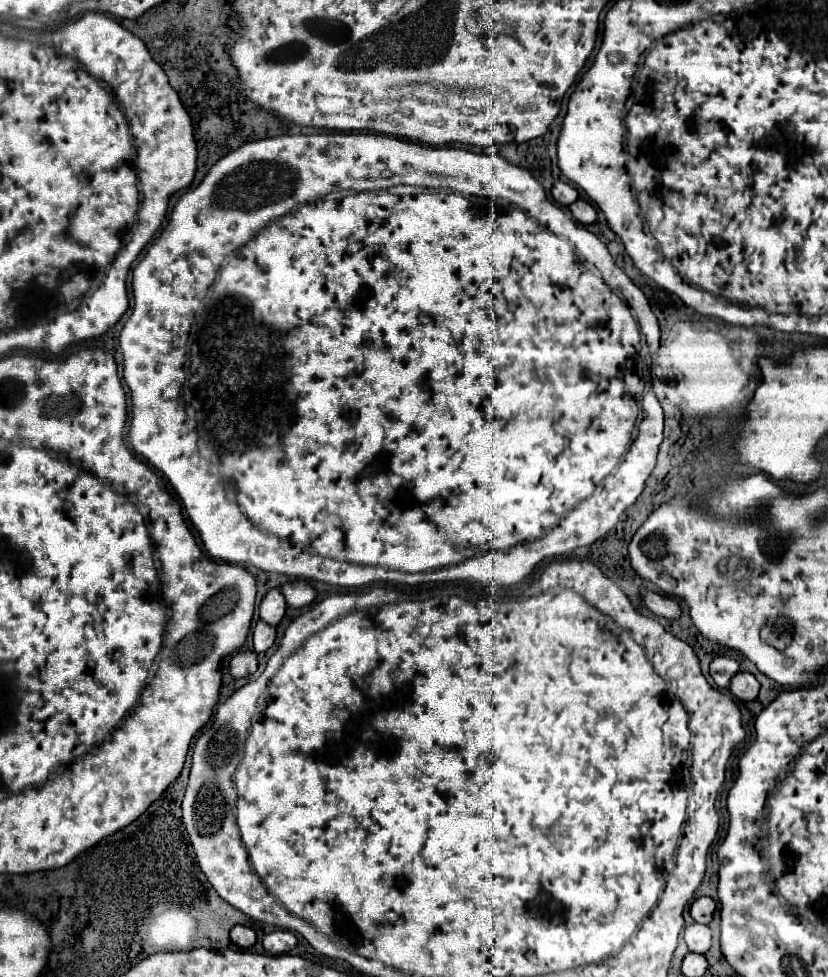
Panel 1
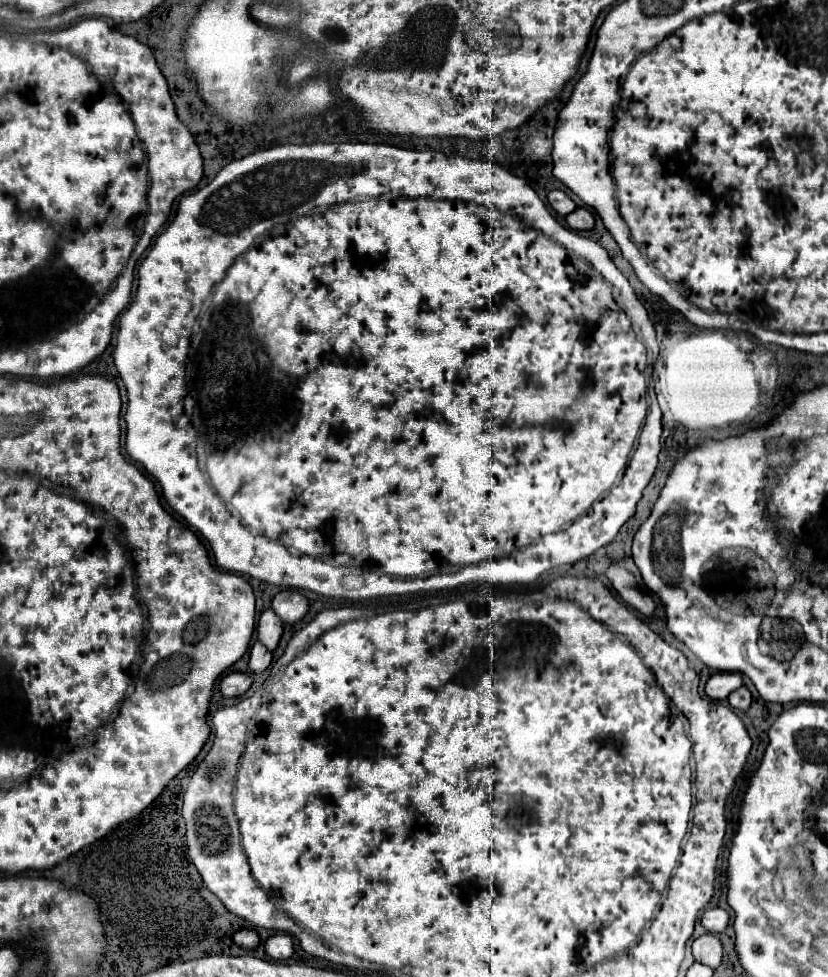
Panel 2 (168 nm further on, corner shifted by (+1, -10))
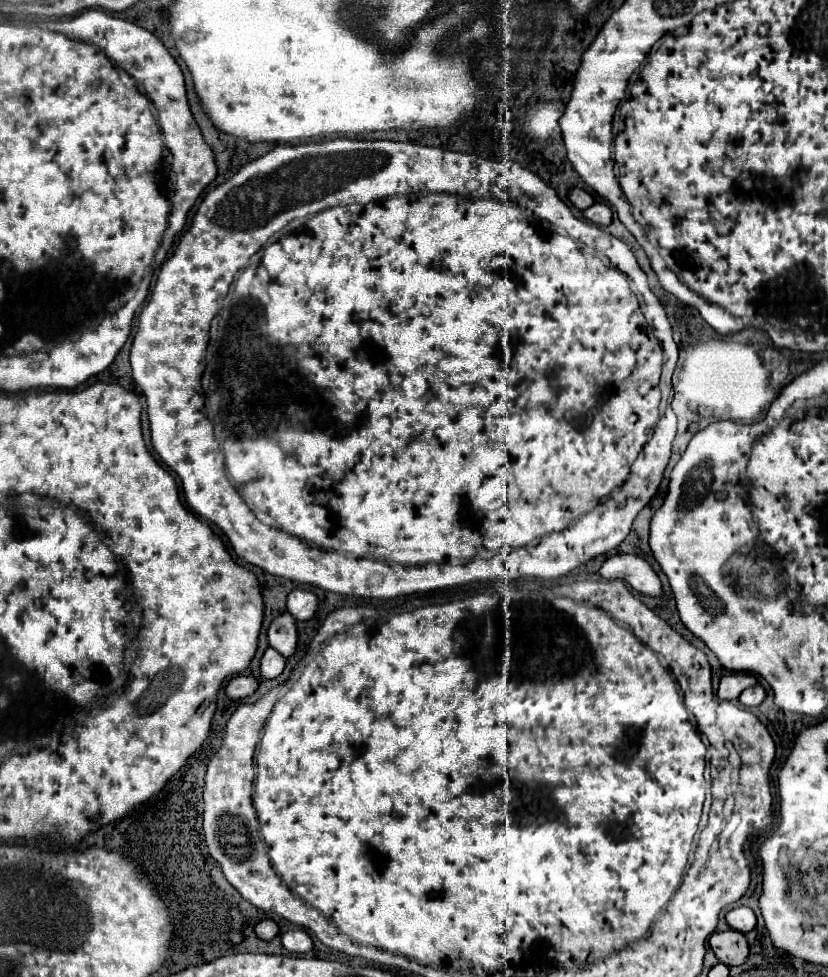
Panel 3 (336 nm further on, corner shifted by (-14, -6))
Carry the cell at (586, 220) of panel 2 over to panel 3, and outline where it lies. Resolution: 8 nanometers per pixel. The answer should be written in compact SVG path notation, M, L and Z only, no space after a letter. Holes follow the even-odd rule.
M596 202L584 212L584 218L594 222L594 224L598 224L598 226L608 226L612 222L612 210L610 210L608 204Z

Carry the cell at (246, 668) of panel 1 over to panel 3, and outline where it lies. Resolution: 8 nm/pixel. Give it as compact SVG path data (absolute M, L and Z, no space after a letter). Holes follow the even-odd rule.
M236 676L226 684L224 692L230 700L242 700L242 698L252 696L256 688L258 688L258 682L254 676Z

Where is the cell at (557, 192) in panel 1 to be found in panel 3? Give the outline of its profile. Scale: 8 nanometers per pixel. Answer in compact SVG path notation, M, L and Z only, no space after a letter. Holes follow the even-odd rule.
M570 188L568 190L568 200L578 208L578 210L586 210L594 204L594 196L582 188Z

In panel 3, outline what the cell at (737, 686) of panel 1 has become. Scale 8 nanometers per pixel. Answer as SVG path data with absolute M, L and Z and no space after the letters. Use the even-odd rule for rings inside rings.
M752 686L752 688L748 688L748 690L744 690L742 694L740 694L740 704L742 706L760 706L762 704L762 700L766 698L766 692L764 692L764 688L762 686Z

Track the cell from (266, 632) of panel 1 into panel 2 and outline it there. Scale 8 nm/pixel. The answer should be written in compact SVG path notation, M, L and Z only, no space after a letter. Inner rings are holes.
M259 640L253 644L249 656L251 656L251 658L249 658L249 668L251 668L253 672L265 670L265 668L271 664L271 658L273 658L273 654L271 654Z

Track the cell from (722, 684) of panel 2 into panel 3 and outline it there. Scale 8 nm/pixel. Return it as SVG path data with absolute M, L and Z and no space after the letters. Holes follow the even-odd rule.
M724 674L720 678L720 683L716 695L719 700L738 700L738 696L742 694L742 690L750 688L756 684L756 676L754 674Z

